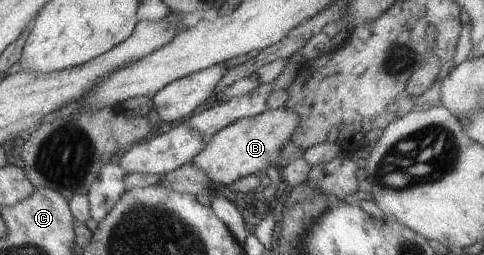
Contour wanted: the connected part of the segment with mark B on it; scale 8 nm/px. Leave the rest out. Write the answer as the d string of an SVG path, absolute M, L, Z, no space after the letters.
M283 107L267 109L255 116L237 119L215 133L207 141L206 147L199 151L190 163L201 169L214 187L227 187L236 180L260 172L268 166L276 167L281 149L288 143L297 123L298 116Z

